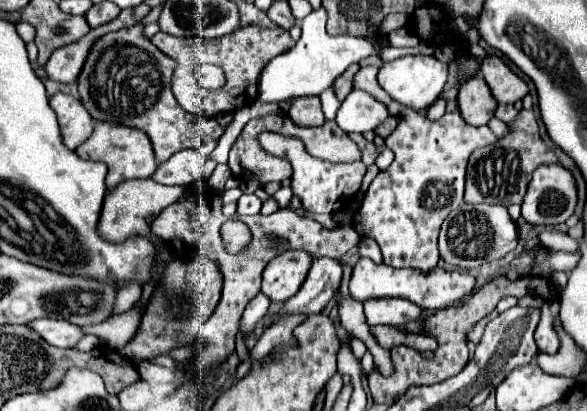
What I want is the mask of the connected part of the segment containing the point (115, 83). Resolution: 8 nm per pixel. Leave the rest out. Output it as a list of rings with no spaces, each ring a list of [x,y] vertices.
[[[138,23],[132,29],[108,33],[94,43],[78,77],[80,101],[96,121],[110,121],[142,129],[154,145],[158,163],[164,163],[176,151],[188,147],[208,151],[210,155],[222,137],[224,127],[220,127],[216,119],[196,117],[178,105],[170,89],[176,63],[156,49],[152,41],[142,35],[142,29],[144,27]]]

